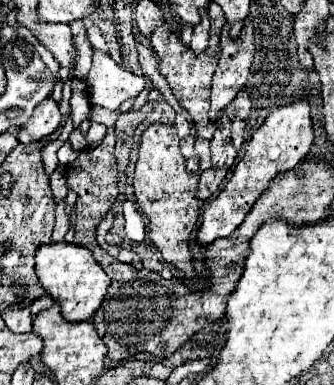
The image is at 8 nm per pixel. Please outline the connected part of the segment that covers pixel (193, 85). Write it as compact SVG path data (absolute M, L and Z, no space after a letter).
M160 26L152 36L152 50L160 56L160 72L166 76L176 100L182 108L190 112L198 128L204 126L204 114L208 114L208 98L210 98L210 82L218 64L218 56L194 56L182 42L168 30L168 26Z

